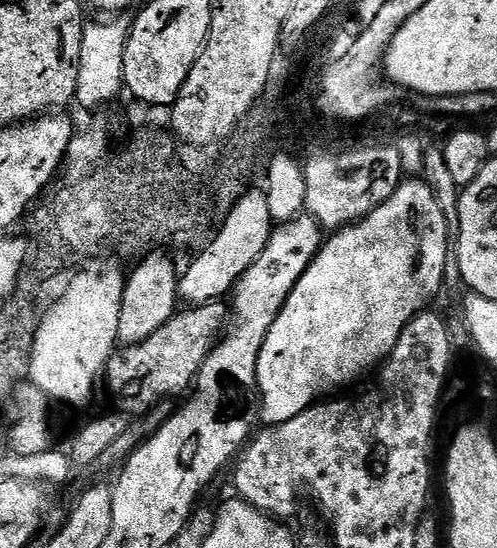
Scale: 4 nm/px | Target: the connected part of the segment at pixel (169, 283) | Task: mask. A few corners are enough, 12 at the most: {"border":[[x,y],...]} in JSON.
{"border":[[147,251],[126,276],[118,339],[138,344],[174,317],[180,272]]}

